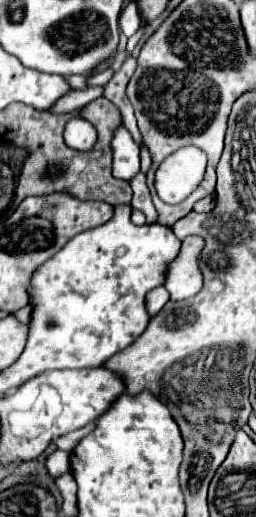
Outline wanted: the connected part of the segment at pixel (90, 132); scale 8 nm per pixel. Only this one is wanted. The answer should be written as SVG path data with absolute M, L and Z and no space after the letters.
M72 119L68 125L66 125L66 131L64 131L64 139L66 139L66 145L74 147L74 149L80 149L80 151L88 151L92 149L98 139L98 133L96 133L96 127L84 119Z

